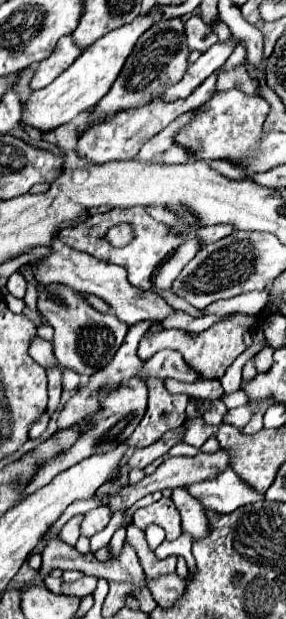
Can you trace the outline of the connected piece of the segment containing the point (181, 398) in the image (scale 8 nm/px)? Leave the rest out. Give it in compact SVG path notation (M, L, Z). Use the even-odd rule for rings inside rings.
M145 379L145 383L149 389L149 409L135 433L127 439L127 445L133 451L155 443L169 429L181 427L191 399L189 395L171 395L163 381L155 383L155 379Z

